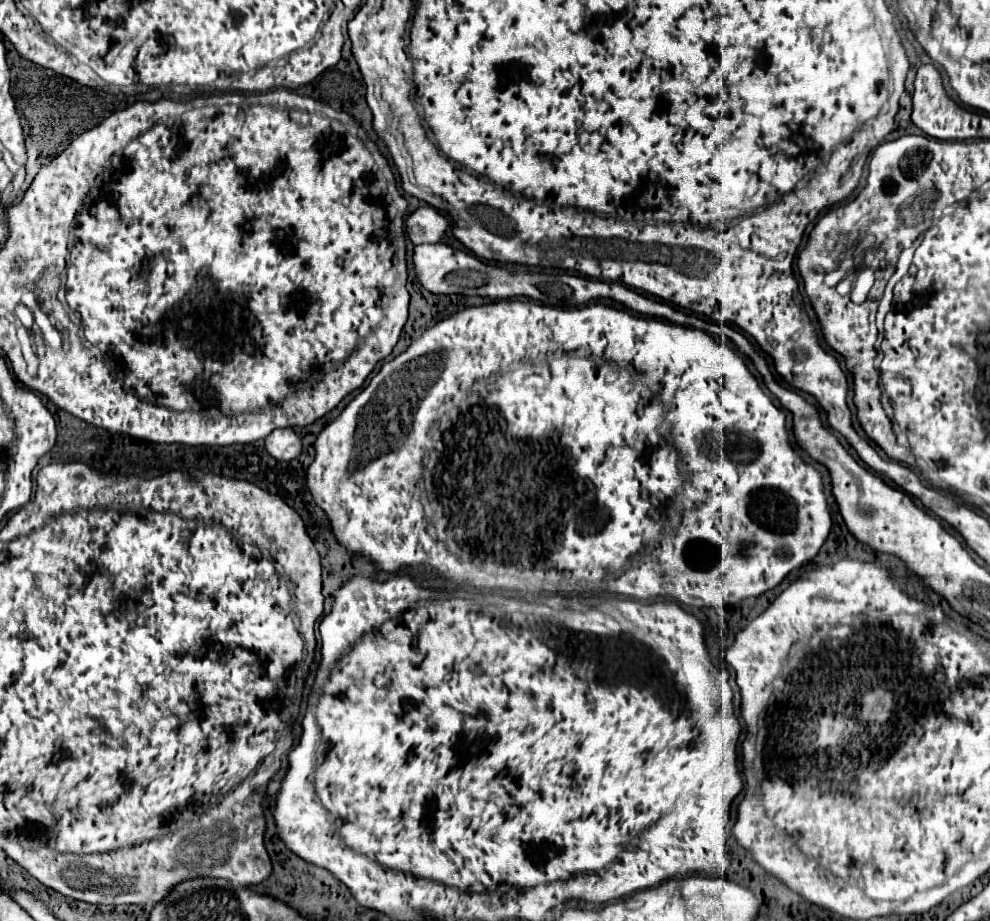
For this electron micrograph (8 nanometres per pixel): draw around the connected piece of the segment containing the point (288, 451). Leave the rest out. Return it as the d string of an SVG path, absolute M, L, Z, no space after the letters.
M291 427L273 429L273 433L269 433L265 439L265 449L269 451L271 457L279 461L295 459L301 453L301 447L303 447L301 437Z

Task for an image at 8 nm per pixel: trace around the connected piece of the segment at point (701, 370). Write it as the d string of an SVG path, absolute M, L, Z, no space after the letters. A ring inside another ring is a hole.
M499 301L483 307L467 307L429 327L405 353L385 363L343 413L319 433L315 441L315 461L307 471L307 485L315 503L329 515L337 541L353 555L361 553L371 557L383 571L397 573L425 563L447 579L469 581L479 589L507 589L533 595L608 593L639 601L665 597L693 607L735 605L745 597L757 597L777 587L789 571L811 561L832 528L819 471L805 465L791 449L785 431L785 413L773 405L757 379L731 349L715 343L715 339L699 329L637 317L625 309L601 303L557 309L527 301ZM577 349L583 349L585 357L569 355ZM493 377L497 377L497 405L501 405L501 413L505 413L507 435L511 439L511 443L503 445L497 443L501 433L495 433L495 417L479 415L479 393L475 393L477 381ZM430 449L441 454L441 461L434 462L441 462L441 469L425 471L425 454ZM413 499L415 503L429 503L431 499L431 517L427 517L423 507L415 513ZM669 503L671 506L661 515L657 505L665 507ZM665 523L671 531L665 529Z

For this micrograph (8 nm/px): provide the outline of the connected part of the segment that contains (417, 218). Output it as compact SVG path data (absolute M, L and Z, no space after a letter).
M427 205L427 207L415 209L405 219L405 225L407 225L407 235L415 245L437 243L447 229L447 219L439 211Z

